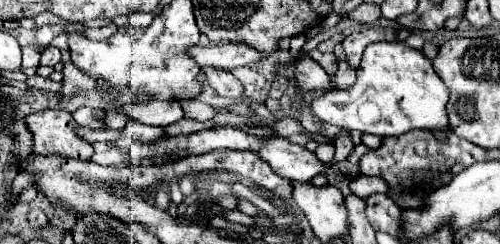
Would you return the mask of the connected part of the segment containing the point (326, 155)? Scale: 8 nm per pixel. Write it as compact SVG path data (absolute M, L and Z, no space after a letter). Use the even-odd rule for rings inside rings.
M319 144L317 149L315 150L315 154L319 160L328 163L333 160L335 149L332 144Z

